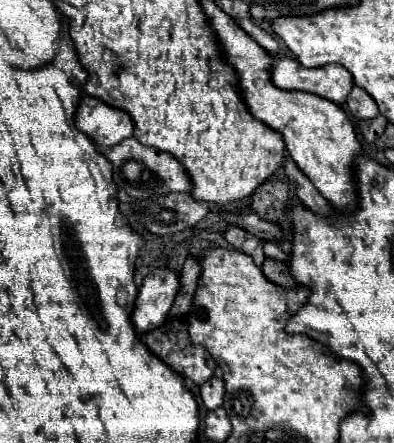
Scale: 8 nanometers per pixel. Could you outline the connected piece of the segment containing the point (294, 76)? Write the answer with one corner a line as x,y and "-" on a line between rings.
278,59
272,67
272,83
286,91
308,91
342,105
354,87
350,71
340,65
308,69
296,59

